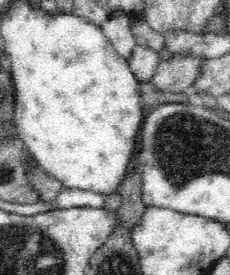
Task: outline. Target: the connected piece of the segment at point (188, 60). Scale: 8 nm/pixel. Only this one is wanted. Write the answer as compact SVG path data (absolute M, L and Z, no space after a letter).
M173 54L170 59L159 62L156 72L150 78L150 82L160 91L173 93L188 91L191 85L194 84L194 80L200 76L204 61L204 59L192 57L192 55Z

